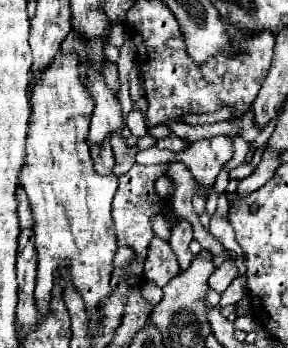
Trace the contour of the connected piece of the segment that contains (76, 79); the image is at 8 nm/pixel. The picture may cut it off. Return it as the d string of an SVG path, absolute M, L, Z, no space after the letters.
M59 50L53 60L41 68L41 76L31 80L29 104L31 104L31 120L27 130L27 150L25 162L19 172L19 182L25 188L35 220L35 246L39 254L37 268L37 288L35 302L37 312L47 312L47 304L51 302L51 290L55 282L55 274L63 274L63 266L71 264L71 280L79 294L87 304L87 312L97 312L103 300L111 294L111 272L113 272L113 256L117 252L117 234L111 218L111 200L117 192L117 176L99 176L93 168L93 160L89 156L89 146L85 142L89 130L89 118L93 112L93 98L87 86L81 82L79 74L79 56L75 52Z

